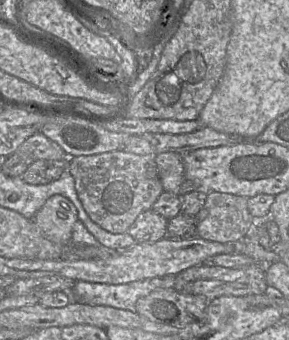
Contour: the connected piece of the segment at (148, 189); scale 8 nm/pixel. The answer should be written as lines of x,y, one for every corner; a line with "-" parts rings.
125,151
97,155
68,156
67,170
75,180
78,197
93,222
111,233
125,233
137,216
148,209
164,191
155,156

